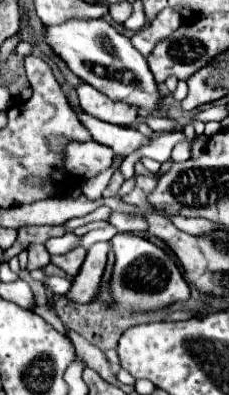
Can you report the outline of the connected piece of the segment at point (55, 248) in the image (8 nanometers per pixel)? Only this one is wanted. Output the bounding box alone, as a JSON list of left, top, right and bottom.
[45,239,77,255]

